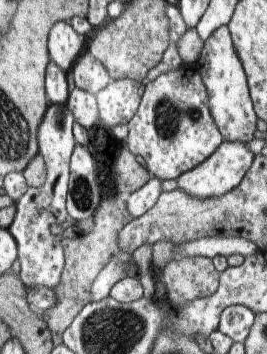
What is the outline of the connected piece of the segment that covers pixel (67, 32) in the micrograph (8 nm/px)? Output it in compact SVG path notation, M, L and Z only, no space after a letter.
M60 21L50 30L47 46L49 57L60 69L67 73L86 47L88 37L74 31L69 22Z

